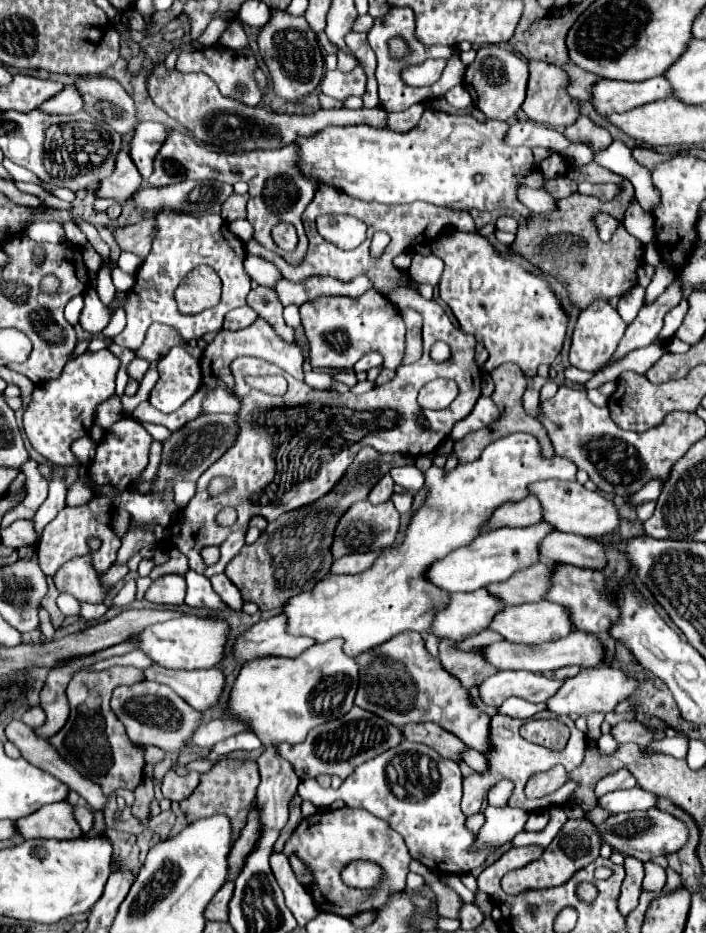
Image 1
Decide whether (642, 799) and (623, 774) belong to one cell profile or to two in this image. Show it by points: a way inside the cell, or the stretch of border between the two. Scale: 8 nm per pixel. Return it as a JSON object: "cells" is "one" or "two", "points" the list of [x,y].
{"cells":"two","points":[[598,800],[601,797],[603,797],[603,795],[606,795],[611,791],[630,789],[637,786]]}

